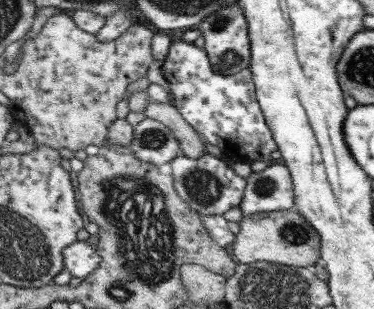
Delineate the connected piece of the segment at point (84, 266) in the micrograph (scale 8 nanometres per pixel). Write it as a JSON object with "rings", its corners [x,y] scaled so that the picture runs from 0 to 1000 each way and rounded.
{"rings":[[[203,780],[179,796],[168,816],[174,867],[203,900],[235,900],[265,867],[275,835],[257,793],[225,780]]]}

